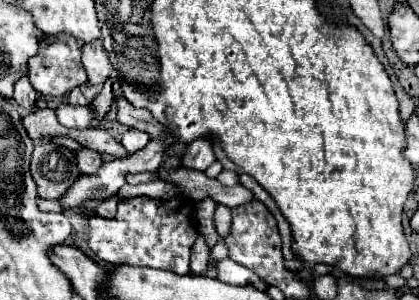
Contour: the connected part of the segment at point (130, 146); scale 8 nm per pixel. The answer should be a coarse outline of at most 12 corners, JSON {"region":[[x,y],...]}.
{"region":[[128,129],[120,143],[128,153],[140,151],[148,133]]}

